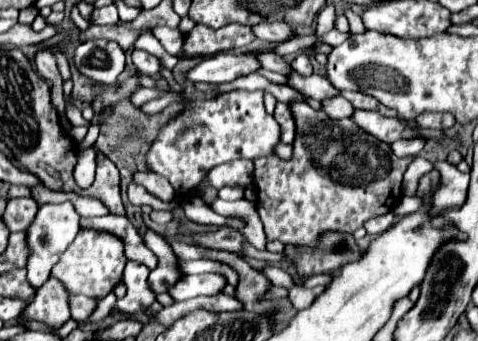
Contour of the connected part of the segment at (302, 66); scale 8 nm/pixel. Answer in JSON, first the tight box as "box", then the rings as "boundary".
{"box":[292,48,312,76],"boundary":[[[312,48],[304,50],[304,52],[292,62],[292,68],[294,68],[300,76],[310,76],[310,74],[312,74],[312,66],[310,66],[310,50],[312,50]]]}

